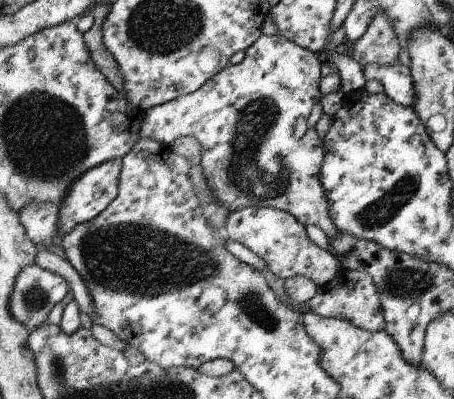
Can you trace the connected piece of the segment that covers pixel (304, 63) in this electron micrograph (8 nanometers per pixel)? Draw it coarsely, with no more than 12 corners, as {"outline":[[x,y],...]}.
{"outline":[[264,35],[142,138],[204,146],[227,212],[338,230],[319,60]]}

